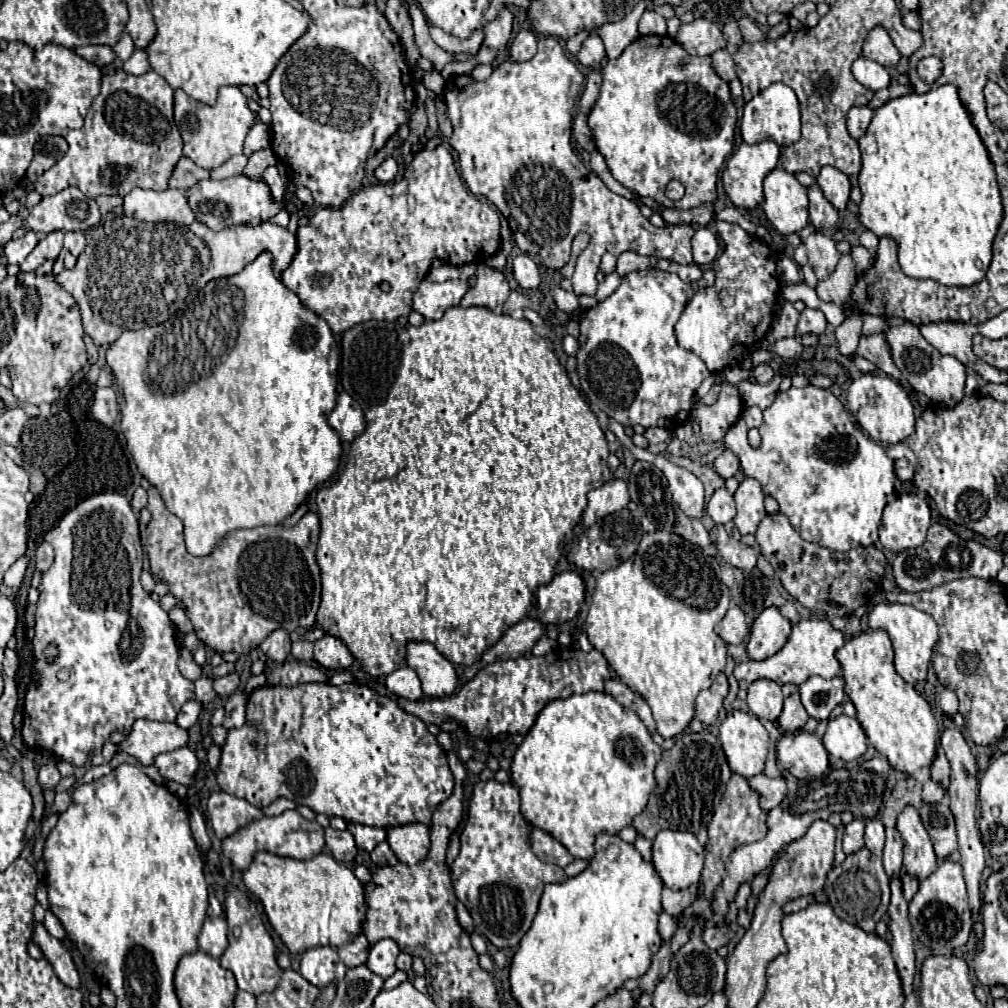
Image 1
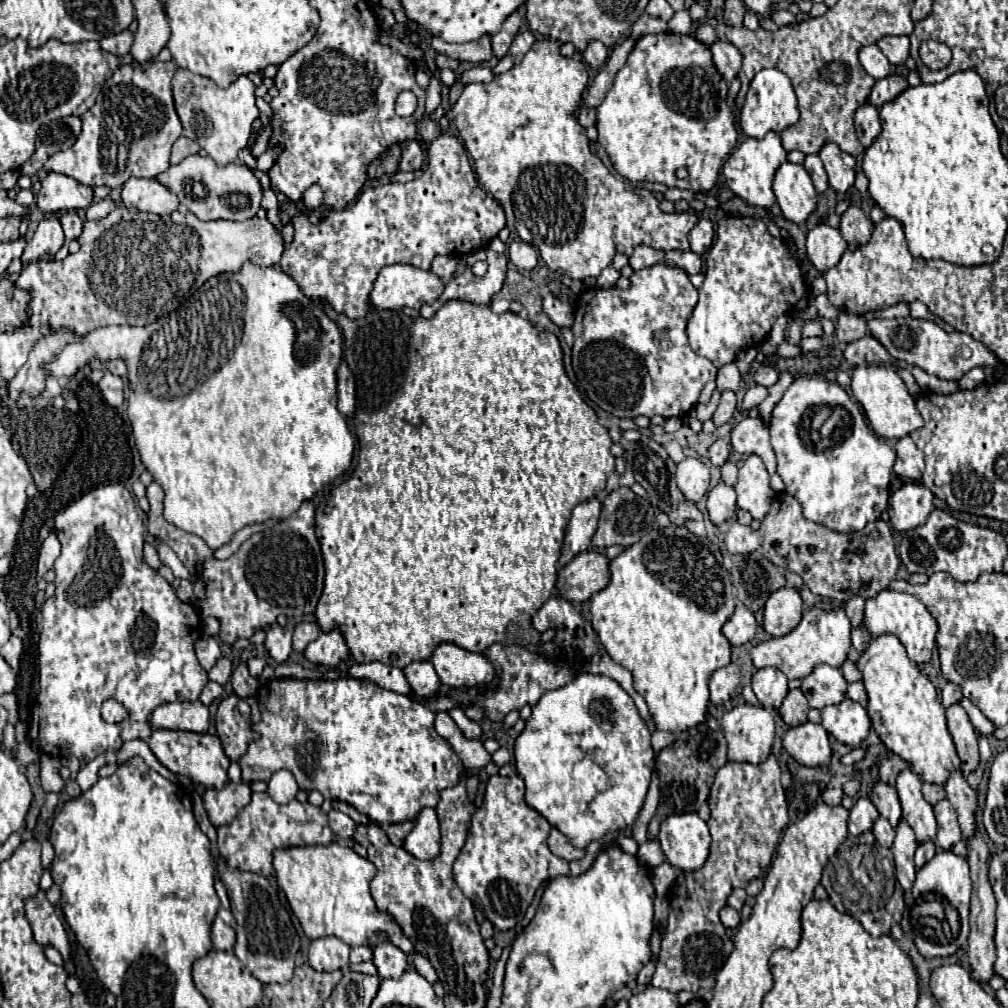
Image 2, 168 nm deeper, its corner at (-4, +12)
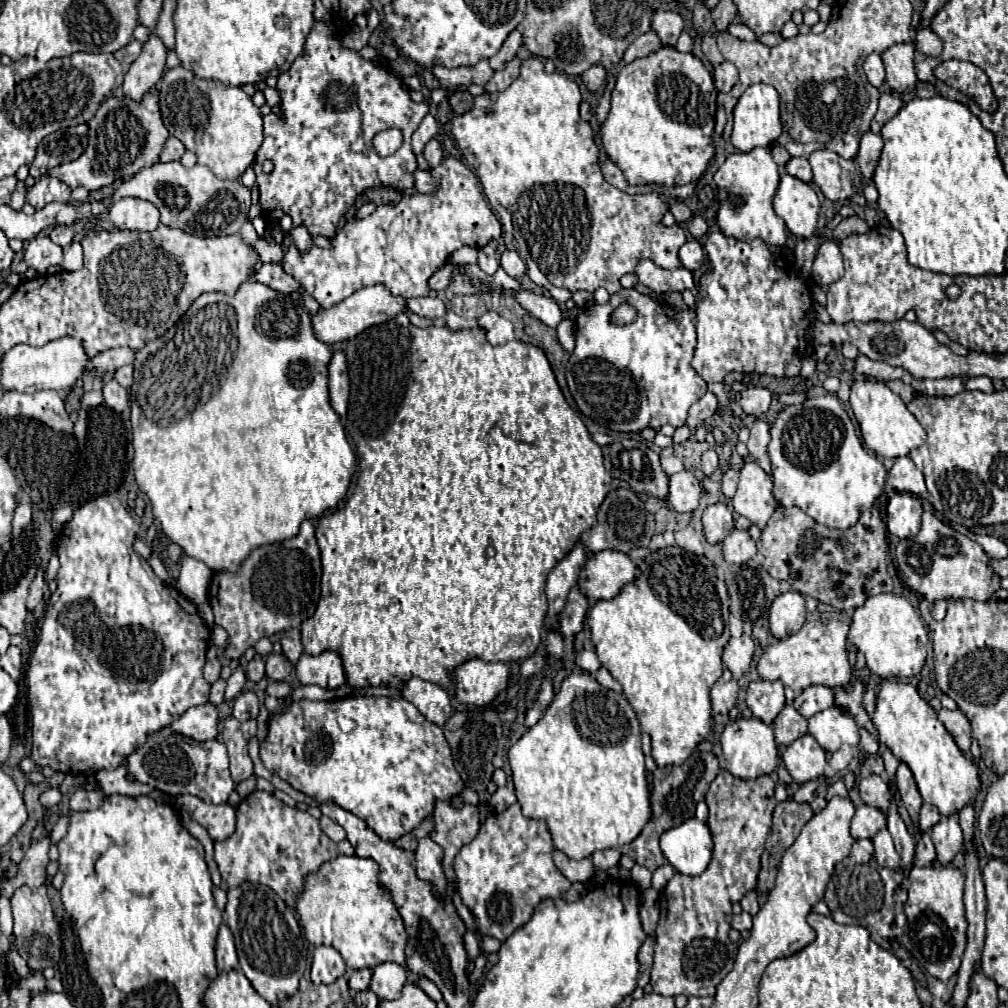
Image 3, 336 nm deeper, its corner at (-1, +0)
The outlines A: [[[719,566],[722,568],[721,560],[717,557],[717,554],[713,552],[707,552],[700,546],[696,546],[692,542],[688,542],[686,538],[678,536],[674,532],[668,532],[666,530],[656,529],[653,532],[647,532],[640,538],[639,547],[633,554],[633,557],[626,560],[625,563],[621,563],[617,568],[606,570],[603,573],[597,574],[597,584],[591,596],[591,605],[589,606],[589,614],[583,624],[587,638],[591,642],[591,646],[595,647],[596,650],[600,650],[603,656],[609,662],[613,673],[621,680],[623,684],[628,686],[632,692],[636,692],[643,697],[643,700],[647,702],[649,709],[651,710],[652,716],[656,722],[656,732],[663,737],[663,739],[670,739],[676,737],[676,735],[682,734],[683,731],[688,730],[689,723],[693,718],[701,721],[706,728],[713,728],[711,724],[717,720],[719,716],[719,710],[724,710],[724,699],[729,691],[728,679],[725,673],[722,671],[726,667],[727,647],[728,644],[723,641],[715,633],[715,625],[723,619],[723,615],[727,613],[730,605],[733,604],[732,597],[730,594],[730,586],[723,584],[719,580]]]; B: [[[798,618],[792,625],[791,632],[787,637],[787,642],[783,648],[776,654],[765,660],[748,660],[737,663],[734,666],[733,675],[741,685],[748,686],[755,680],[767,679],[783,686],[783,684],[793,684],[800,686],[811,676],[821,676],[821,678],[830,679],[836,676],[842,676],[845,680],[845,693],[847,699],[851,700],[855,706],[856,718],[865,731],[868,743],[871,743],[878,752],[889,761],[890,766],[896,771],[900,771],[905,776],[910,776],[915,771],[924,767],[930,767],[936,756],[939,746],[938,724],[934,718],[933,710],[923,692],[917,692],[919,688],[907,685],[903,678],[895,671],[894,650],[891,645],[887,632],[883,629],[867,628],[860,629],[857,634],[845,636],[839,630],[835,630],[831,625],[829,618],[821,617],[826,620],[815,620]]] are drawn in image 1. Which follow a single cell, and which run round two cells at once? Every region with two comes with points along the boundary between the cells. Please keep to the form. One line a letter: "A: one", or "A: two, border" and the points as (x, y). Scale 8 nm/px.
A: two, border (722, 672), (694, 698), (694, 717)
B: two, border (845, 636), (844, 641), (834, 652), (842, 675)

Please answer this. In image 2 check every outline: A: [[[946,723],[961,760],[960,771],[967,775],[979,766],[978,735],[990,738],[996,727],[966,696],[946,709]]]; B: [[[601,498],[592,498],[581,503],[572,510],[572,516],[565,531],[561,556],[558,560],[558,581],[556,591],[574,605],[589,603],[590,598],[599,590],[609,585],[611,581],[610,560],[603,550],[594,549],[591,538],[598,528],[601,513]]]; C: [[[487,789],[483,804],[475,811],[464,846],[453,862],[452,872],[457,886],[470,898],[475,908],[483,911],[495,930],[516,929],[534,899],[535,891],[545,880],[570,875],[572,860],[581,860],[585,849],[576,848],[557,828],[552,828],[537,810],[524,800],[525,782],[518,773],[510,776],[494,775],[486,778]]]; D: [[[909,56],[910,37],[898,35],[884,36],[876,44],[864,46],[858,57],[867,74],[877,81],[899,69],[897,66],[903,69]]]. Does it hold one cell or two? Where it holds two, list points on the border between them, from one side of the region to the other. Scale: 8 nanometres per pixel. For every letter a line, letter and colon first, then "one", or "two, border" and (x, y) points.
A: two, border (958, 702), (965, 710), (978, 734)
B: two, border (592, 548), (577, 553), (559, 568)
C: two, border (552, 828), (546, 840), (548, 847), (556, 855), (569, 863)
D: two, border (876, 44), (884, 56), (893, 68)

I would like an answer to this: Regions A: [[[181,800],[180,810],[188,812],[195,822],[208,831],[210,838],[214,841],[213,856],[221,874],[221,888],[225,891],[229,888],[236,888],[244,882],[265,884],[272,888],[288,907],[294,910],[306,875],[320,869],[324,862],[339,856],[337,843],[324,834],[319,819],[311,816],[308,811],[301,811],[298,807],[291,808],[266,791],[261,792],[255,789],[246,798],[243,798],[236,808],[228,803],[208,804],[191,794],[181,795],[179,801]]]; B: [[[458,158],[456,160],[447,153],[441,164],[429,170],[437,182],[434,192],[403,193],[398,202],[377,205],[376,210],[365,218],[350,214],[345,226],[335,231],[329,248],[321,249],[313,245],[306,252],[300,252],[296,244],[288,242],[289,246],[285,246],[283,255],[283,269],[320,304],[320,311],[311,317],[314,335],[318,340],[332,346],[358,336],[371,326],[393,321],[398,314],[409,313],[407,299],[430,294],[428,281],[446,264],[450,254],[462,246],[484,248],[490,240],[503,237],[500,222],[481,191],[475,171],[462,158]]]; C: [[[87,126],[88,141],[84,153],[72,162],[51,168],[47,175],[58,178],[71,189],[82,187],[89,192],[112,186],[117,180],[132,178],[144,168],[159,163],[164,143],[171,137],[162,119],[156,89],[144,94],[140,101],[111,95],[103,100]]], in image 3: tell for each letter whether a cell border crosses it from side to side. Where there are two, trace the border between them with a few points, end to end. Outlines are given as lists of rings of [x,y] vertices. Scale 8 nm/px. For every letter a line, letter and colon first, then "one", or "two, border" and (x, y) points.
A: two, border (236, 808), (234, 830), (224, 839), (214, 841)
B: two, border (406, 299), (391, 293), (383, 284), (372, 284), (358, 289), (330, 307), (321, 309)
C: one

